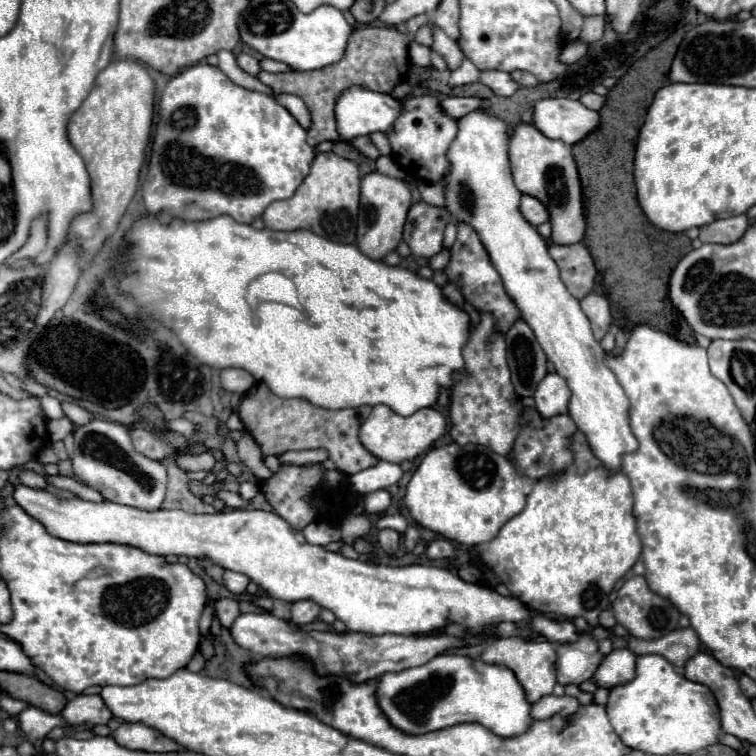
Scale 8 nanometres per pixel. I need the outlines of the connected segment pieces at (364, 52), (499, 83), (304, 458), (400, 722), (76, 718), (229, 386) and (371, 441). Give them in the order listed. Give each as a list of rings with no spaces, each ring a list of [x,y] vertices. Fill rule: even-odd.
[[[361,26],[361,28],[353,30],[347,52],[345,52],[343,60],[339,60],[337,64],[331,64],[331,66],[325,66],[319,70],[309,70],[309,72],[293,72],[293,70],[279,72],[279,74],[259,72],[257,78],[265,86],[269,86],[275,92],[275,96],[295,94],[295,96],[303,98],[303,102],[307,104],[307,108],[311,112],[311,126],[307,130],[309,146],[317,146],[319,142],[325,142],[325,140],[341,142],[337,124],[335,124],[335,102],[337,102],[339,94],[351,86],[363,86],[367,90],[391,94],[393,88],[407,78],[407,70],[409,70],[407,48],[409,48],[411,40],[413,38],[409,34],[403,34],[397,28]]]
[[[501,70],[481,72],[479,82],[489,86],[497,96],[511,96],[511,94],[515,94],[519,90],[519,84],[511,78],[511,74],[501,72]]]
[[[301,450],[301,452],[285,452],[279,456],[285,464],[309,464],[309,462],[325,462],[329,458],[327,450]]]
[[[441,654],[423,666],[383,674],[379,678],[377,698],[379,698],[381,710],[391,720],[391,724],[409,734],[441,730],[441,728],[449,728],[461,722],[477,722],[501,738],[513,738],[527,732],[529,726],[533,724],[533,716],[531,716],[533,704],[527,700],[525,690],[521,682],[515,678],[513,670],[509,670],[507,666],[485,664],[483,660],[475,660],[475,658],[459,656],[459,654]]]
[[[75,696],[67,702],[67,706],[61,710],[61,716],[69,724],[107,724],[111,718],[111,712],[107,710],[101,696]]]
[[[225,368],[221,370],[221,386],[227,392],[237,392],[237,394],[245,394],[251,386],[255,384],[255,378],[239,368]]]
[[[379,404],[379,406],[373,406],[369,418],[359,428],[359,440],[375,458],[393,462],[393,464],[401,464],[405,460],[415,460],[417,456],[427,452],[433,446],[433,442],[443,436],[445,426],[447,426],[445,416],[435,408],[423,408],[407,418],[403,418],[403,416],[395,414],[389,406]]]

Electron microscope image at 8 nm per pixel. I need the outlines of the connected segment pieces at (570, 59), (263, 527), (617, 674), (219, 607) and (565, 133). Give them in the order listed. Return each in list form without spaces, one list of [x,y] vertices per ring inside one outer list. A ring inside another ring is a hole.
[[[569,42],[569,44],[565,44],[563,46],[563,50],[561,50],[561,54],[559,54],[559,62],[563,62],[563,64],[573,64],[573,62],[577,62],[583,54],[587,52],[587,44],[581,44],[581,42]]]
[[[15,486],[13,498],[17,506],[21,506],[31,518],[39,520],[45,530],[61,540],[69,542],[79,542],[79,544],[103,544],[103,542],[113,542],[113,544],[127,544],[135,546],[147,554],[157,554],[157,556],[189,556],[189,558],[209,558],[213,564],[241,572],[249,580],[253,580],[267,596],[279,598],[285,602],[299,602],[299,600],[313,600],[321,608],[329,608],[341,622],[345,622],[349,632],[363,632],[363,634],[433,634],[443,630],[449,622],[459,622],[471,632],[481,632],[487,630],[501,622],[501,620],[511,620],[519,622],[523,618],[531,620],[531,626],[535,632],[545,636],[547,640],[555,642],[571,642],[577,638],[577,630],[571,622],[553,622],[547,620],[545,616],[537,616],[525,610],[521,602],[515,598],[505,598],[497,594],[491,588],[477,586],[477,584],[467,584],[447,568],[437,568],[437,566],[383,566],[383,564],[367,564],[361,560],[345,558],[339,552],[329,552],[323,546],[313,546],[305,540],[305,536],[291,528],[283,518],[279,518],[275,512],[263,512],[263,510],[227,510],[227,512],[217,512],[217,514],[189,514],[185,510],[137,510],[131,506],[115,504],[115,502],[87,502],[81,498],[59,498],[47,490],[35,490],[29,486]]]
[[[629,648],[613,650],[593,674],[593,682],[603,688],[613,688],[635,678],[635,654]]]
[[[219,598],[219,600],[215,600],[213,608],[215,608],[215,614],[223,628],[229,628],[233,624],[233,620],[239,616],[239,606],[237,606],[237,600],[233,600],[233,598]]]
[[[545,98],[533,106],[533,122],[543,136],[575,144],[599,124],[599,114],[571,98]]]

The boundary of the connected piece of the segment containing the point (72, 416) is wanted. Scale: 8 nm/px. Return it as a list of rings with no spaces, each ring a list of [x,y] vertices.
[[[63,404],[63,412],[65,412],[67,418],[69,418],[71,422],[75,422],[77,426],[83,426],[83,424],[87,424],[87,422],[93,418],[85,408],[81,408],[81,406],[77,406],[77,404]]]

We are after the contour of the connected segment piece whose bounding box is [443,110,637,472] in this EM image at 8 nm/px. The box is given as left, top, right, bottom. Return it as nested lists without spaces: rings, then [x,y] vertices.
[[[473,110],[457,118],[457,128],[455,142],[447,150],[449,172],[443,176],[445,208],[453,218],[469,224],[479,234],[493,266],[503,278],[507,294],[519,306],[521,318],[535,332],[557,374],[567,380],[571,390],[569,416],[587,436],[593,454],[605,468],[615,472],[621,468],[621,456],[637,450],[637,440],[629,428],[629,398],[605,364],[605,350],[593,338],[579,300],[561,282],[559,268],[549,256],[545,240],[519,212],[523,194],[517,190],[509,168],[507,124],[485,110]]]

